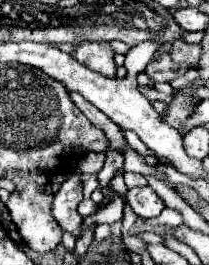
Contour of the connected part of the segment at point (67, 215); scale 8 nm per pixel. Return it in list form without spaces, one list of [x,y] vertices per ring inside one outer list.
[[[71,172],[65,182],[61,184],[59,192],[53,200],[53,218],[59,222],[59,226],[73,236],[79,234],[81,216],[77,212],[77,204],[83,200],[83,182],[77,172]]]

